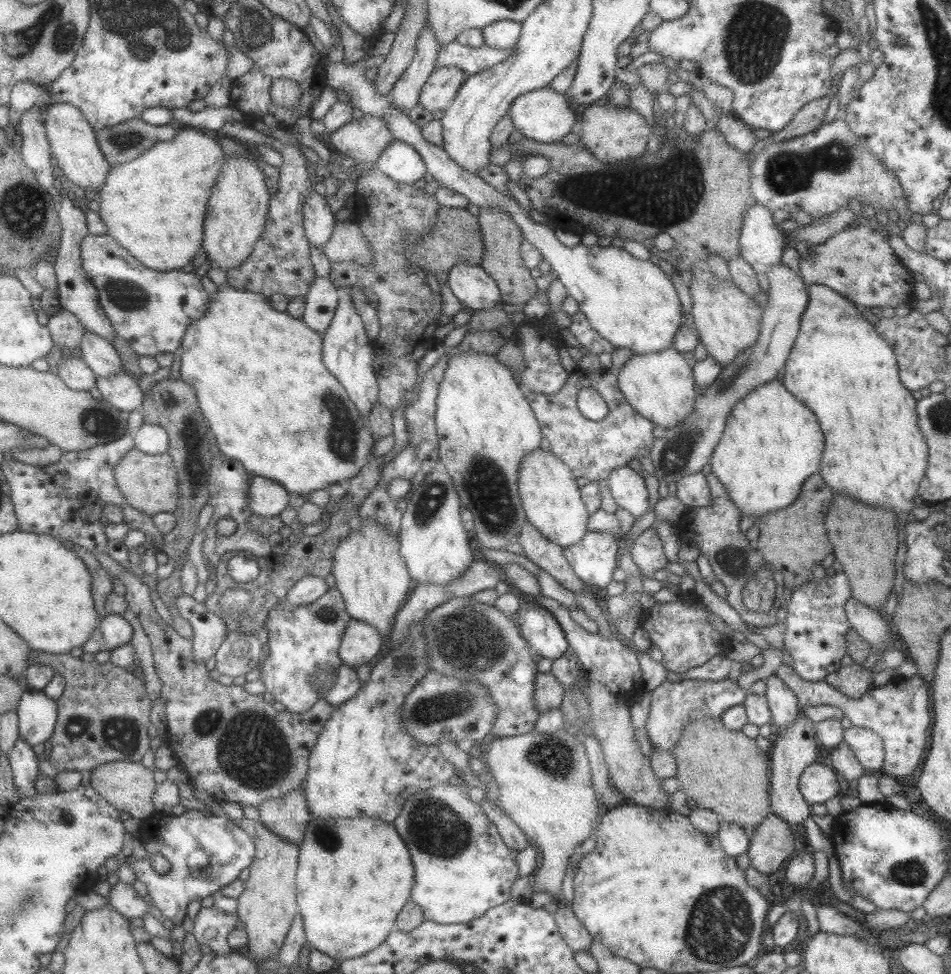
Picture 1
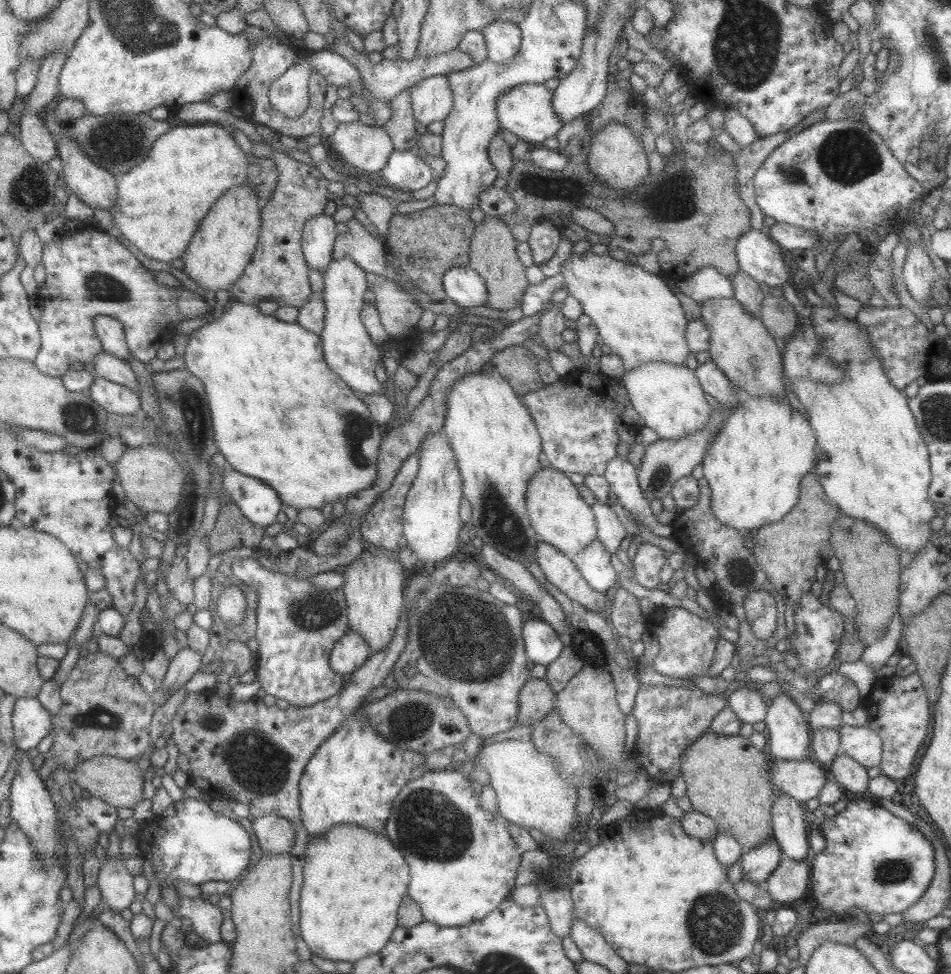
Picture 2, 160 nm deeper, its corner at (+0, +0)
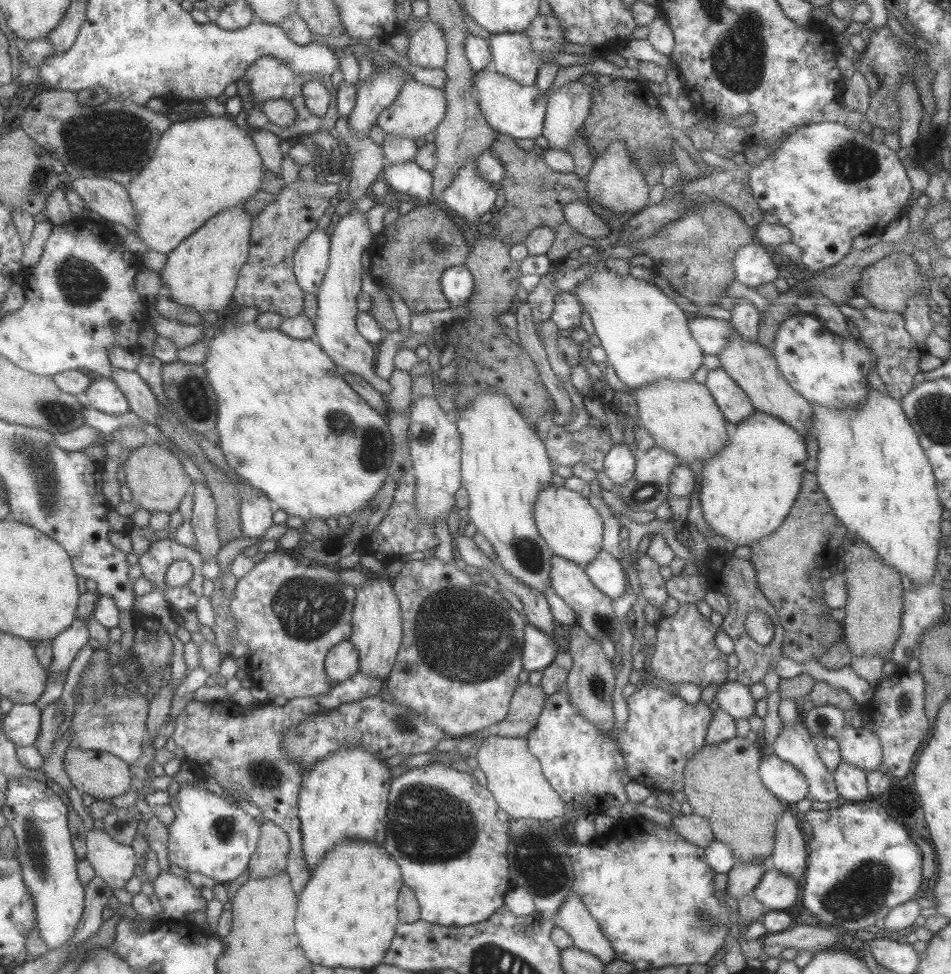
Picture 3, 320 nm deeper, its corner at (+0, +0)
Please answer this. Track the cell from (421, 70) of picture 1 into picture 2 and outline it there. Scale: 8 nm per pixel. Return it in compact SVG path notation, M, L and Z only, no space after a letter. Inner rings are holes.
M409 89L400 90L389 102L390 117L382 125L395 150L412 150L416 133Z

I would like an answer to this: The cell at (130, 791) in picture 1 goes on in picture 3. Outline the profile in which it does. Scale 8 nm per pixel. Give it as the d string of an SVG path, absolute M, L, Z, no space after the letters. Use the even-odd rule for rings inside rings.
M67 747L63 755L63 768L69 780L79 793L89 794L95 799L112 801L129 789L129 767L114 754L102 750L85 750Z

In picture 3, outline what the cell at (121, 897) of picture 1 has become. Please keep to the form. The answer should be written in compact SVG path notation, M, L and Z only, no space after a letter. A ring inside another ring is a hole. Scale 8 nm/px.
M88 830L85 834L85 859L95 876L99 876L113 890L124 888L124 884L133 877L137 862L130 846L118 844L111 838L103 830Z

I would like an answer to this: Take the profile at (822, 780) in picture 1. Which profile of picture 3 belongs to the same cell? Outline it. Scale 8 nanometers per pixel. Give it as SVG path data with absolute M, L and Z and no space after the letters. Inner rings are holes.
M773 753L760 758L758 775L763 786L784 804L792 806L808 794L806 778Z

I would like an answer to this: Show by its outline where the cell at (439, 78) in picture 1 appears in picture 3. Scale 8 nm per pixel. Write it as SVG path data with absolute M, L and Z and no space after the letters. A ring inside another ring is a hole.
M407 78L403 81L393 102L388 104L377 116L376 125L384 134L415 140L435 131L444 117L445 111L446 102L442 89L419 84L413 78Z

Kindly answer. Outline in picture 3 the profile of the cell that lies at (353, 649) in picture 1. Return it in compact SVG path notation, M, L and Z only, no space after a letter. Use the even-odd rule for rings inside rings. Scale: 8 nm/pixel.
M348 640L338 642L324 656L324 673L331 682L343 682L358 672L357 649Z

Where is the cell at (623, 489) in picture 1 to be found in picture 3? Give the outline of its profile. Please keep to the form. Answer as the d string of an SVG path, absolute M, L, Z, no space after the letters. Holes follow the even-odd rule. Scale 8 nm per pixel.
M625 443L613 444L603 460L603 472L615 486L621 486L633 475L637 456L633 456Z

